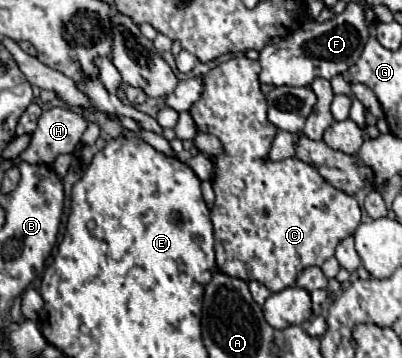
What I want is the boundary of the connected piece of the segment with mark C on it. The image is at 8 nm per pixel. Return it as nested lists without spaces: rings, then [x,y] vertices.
[[[244,56],[218,64],[202,76],[200,100],[190,108],[198,132],[214,134],[224,144],[224,154],[218,158],[218,166],[230,174],[216,174],[212,188],[216,192],[212,214],[214,224],[214,250],[216,264],[222,272],[242,278],[246,282],[258,280],[270,292],[280,292],[294,284],[294,278],[306,266],[322,266],[324,260],[334,256],[338,242],[350,236],[360,224],[360,206],[354,196],[334,188],[326,182],[318,170],[304,164],[298,158],[286,158],[282,162],[266,162],[270,144],[278,128],[266,118],[266,98],[260,92],[258,62]]]

